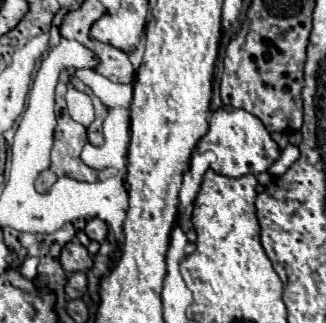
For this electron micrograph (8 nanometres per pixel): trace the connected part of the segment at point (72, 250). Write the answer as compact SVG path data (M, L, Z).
M70 241L70 243L66 243L62 247L60 263L68 273L74 273L74 271L90 269L92 267L92 257L88 255L88 251L86 251L86 247L82 243Z

